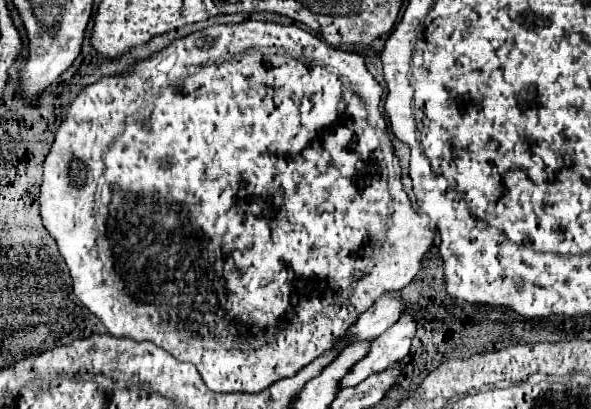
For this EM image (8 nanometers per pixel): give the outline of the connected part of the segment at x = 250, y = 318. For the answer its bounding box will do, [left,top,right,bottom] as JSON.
[39,22,435,392]

